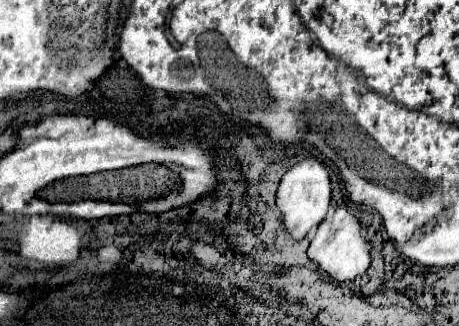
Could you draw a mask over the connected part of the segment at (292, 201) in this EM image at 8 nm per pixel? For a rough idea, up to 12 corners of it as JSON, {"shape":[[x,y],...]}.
{"shape":[[308,155],[276,195],[296,241],[326,217],[330,169]]}

